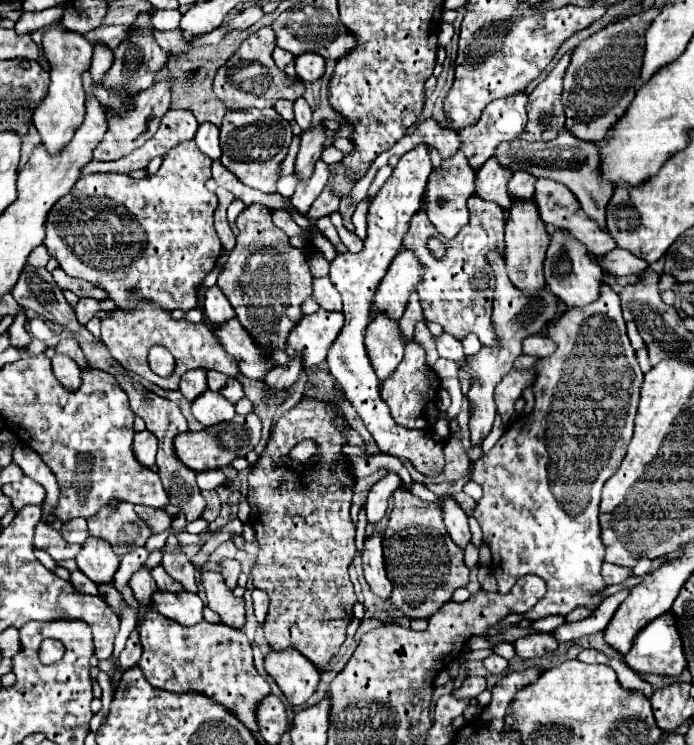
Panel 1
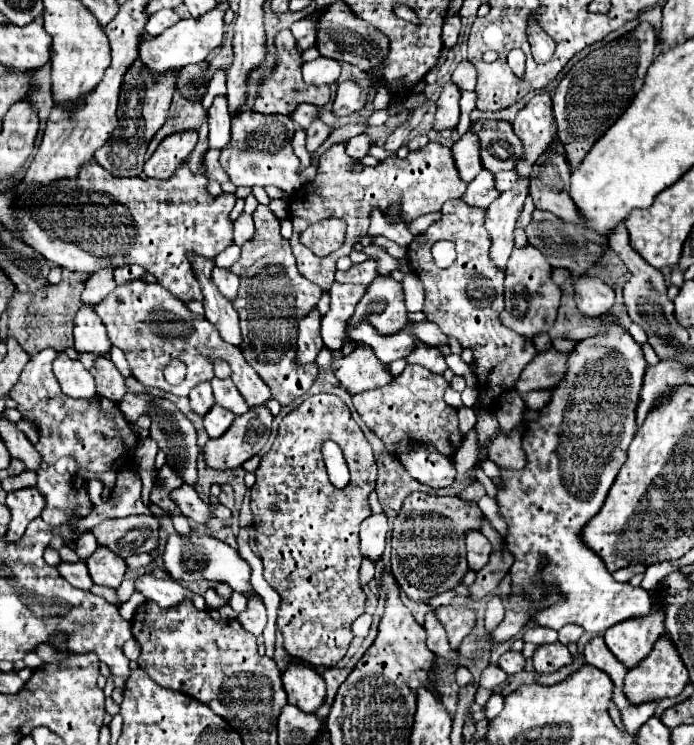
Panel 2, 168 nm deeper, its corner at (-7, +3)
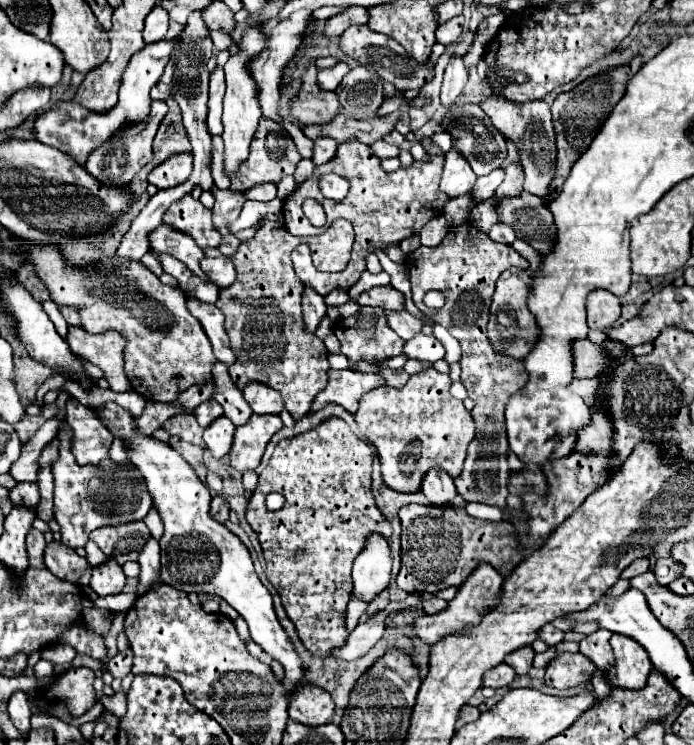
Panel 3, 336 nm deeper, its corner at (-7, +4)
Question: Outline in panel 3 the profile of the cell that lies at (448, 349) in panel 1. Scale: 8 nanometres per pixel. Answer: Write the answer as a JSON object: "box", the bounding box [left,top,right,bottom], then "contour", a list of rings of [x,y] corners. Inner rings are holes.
{"box":[386,310,422,340],"contour":[[[402,310],[402,312],[386,312],[386,320],[388,326],[402,338],[402,340],[410,340],[412,336],[416,336],[422,330],[422,322],[412,316],[410,312]]]}

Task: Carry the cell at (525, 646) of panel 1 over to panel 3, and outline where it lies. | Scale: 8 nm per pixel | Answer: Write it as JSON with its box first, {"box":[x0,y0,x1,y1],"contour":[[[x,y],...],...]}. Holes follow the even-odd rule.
{"box":[546,654,596,688],"contour":[[[560,654],[546,666],[546,684],[552,688],[574,688],[590,682],[596,664],[584,654]]]}

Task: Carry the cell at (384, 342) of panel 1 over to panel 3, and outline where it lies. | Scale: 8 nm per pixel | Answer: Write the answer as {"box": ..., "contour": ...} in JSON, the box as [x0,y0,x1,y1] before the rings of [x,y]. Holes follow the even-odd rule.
{"box":[308,370,384,416],"contour":[[[328,370],[328,384],[322,392],[316,394],[308,416],[322,410],[326,404],[340,404],[350,414],[356,414],[360,396],[382,384],[384,378],[378,374],[362,374],[352,370]]]}

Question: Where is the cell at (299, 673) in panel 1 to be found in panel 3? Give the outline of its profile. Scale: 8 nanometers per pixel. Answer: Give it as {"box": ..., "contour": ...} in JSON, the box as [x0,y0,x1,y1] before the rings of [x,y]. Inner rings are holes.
{"box":[288,684,334,726],"contour":[[[306,684],[302,690],[298,690],[298,694],[294,694],[294,698],[290,698],[288,716],[304,726],[322,726],[332,722],[334,702],[326,690]]]}

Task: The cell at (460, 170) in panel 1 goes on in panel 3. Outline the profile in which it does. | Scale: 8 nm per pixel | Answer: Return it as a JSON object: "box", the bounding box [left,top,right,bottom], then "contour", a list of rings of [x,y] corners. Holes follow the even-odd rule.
{"box":[282,138,448,296],"contour":[[[422,138],[422,146],[432,154],[430,162],[414,162],[412,168],[400,168],[400,170],[388,174],[382,170],[380,158],[370,152],[370,146],[366,146],[362,142],[344,142],[342,146],[338,146],[334,160],[330,160],[322,166],[316,166],[314,174],[290,198],[284,200],[282,214],[284,214],[284,226],[288,232],[300,232],[302,224],[310,224],[302,212],[302,202],[306,198],[314,198],[324,206],[327,217],[326,228],[340,218],[350,221],[354,228],[352,258],[348,262],[348,266],[338,274],[318,272],[310,260],[308,248],[294,250],[294,254],[292,254],[294,270],[306,286],[314,288],[322,296],[330,294],[332,290],[348,290],[350,286],[354,286],[360,280],[360,274],[366,270],[366,254],[372,254],[376,250],[386,250],[392,244],[400,244],[402,240],[410,238],[412,234],[420,232],[422,226],[428,220],[432,220],[432,216],[438,216],[442,212],[442,206],[448,200],[448,196],[442,194],[442,190],[438,188],[444,158],[440,156],[438,146],[434,146],[430,142],[430,138]],[[326,172],[336,172],[352,184],[350,194],[344,202],[334,202],[334,200],[322,198],[322,194],[318,190],[318,178],[320,178],[320,174],[326,174]],[[290,216],[298,216],[298,218],[290,220]],[[374,240],[376,240],[376,250],[374,250]]]}

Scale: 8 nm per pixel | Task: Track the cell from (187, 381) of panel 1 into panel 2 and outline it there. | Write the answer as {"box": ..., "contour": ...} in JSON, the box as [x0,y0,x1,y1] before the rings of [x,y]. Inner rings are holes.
{"box":[190,381,214,415],"contour":[[[202,381],[198,383],[192,391],[190,391],[190,407],[198,413],[198,415],[206,415],[210,411],[210,407],[214,405],[214,395],[212,395],[212,387],[210,383]]]}

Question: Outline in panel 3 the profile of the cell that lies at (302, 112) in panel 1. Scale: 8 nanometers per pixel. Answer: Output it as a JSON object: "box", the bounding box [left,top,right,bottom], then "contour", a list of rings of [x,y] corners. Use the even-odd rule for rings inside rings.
{"box":[312,138,338,166],"contour":[[[316,138],[314,140],[312,162],[318,166],[318,164],[324,164],[324,162],[332,160],[334,154],[336,154],[336,148],[338,148],[336,140],[332,140],[332,138]]]}

